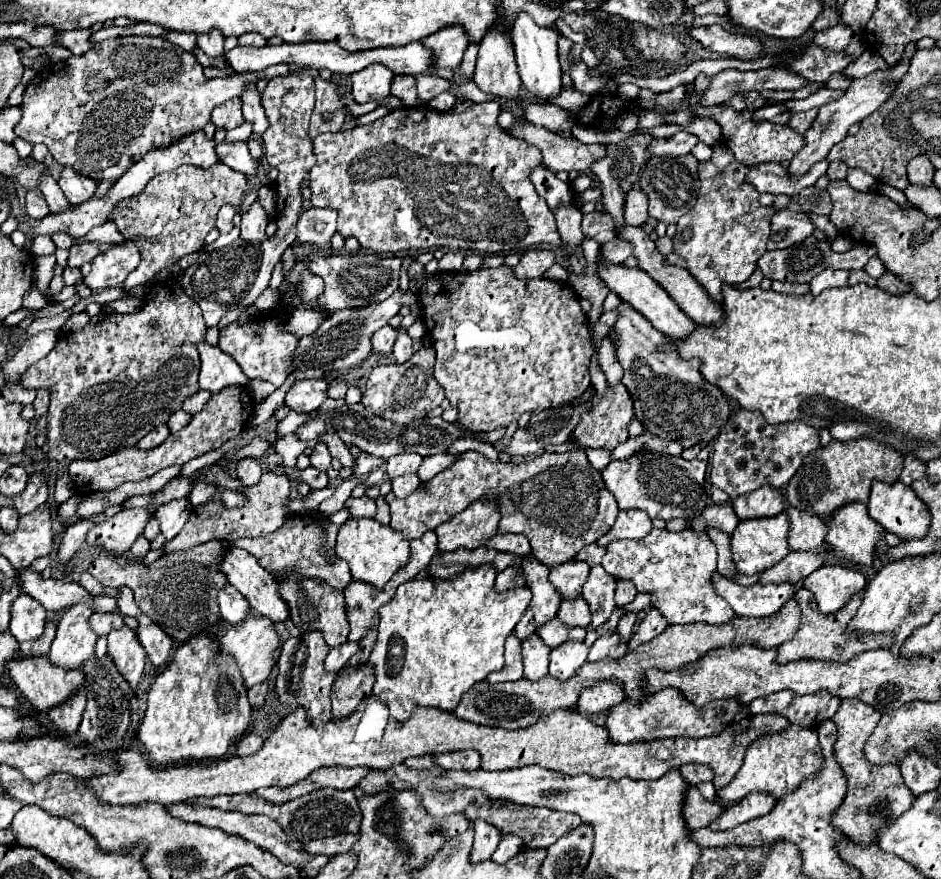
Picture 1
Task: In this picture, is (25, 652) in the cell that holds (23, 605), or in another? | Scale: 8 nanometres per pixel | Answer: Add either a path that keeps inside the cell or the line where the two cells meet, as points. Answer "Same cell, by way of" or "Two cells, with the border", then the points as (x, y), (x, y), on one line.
Two cells, with the border (19, 643), (27, 642), (30, 640), (37, 640), (38, 638), (41, 638), (47, 623)

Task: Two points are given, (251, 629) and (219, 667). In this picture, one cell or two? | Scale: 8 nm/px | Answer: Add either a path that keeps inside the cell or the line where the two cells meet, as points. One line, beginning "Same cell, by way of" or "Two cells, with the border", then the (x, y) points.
Two cells, with the border (218, 641), (219, 653), (223, 657), (231, 657), (235, 661), (235, 667), (239, 670), (243, 685), (247, 689)

